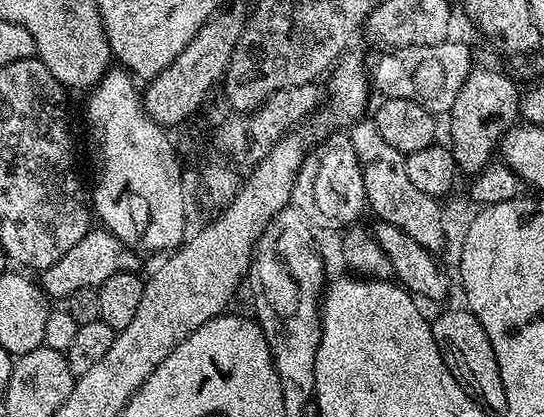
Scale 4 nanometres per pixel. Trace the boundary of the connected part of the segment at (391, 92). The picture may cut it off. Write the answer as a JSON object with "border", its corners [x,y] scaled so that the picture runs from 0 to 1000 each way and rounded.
{"border":[[[820,96],[807,106],[785,106],[783,110],[733,110],[717,118],[693,151],[682,158],[682,206],[695,228],[733,240],[763,240],[763,249],[778,249],[800,278],[824,276],[825,261],[836,249],[836,230],[844,230],[844,211],[858,192],[858,182],[869,170],[873,141],[855,101],[833,101]]]}

